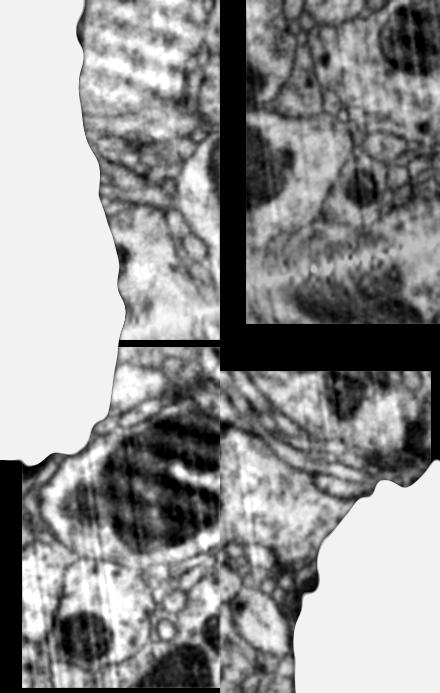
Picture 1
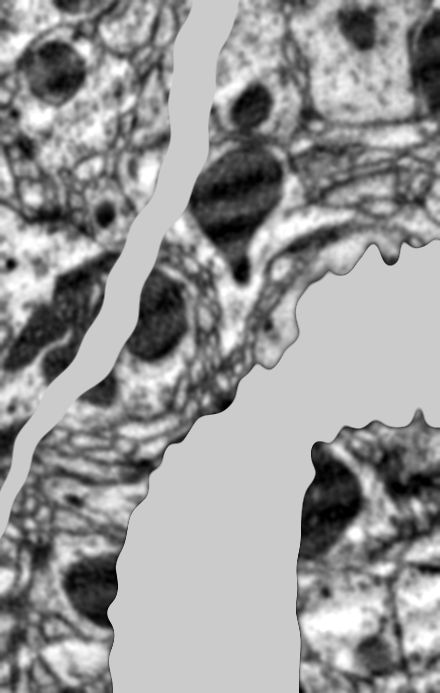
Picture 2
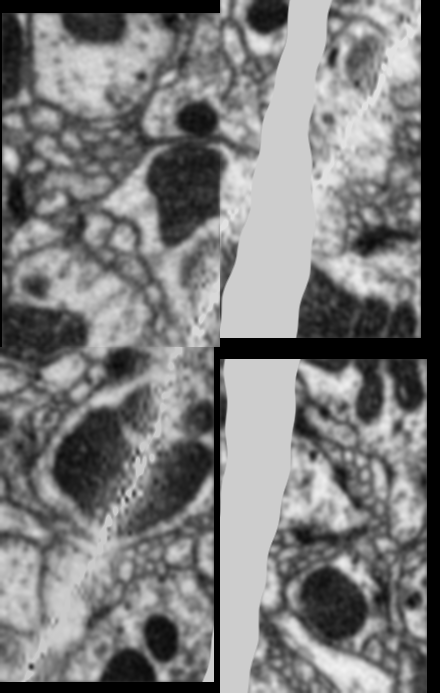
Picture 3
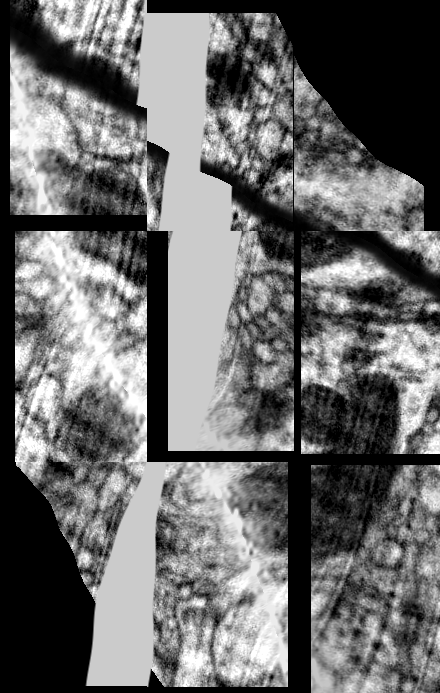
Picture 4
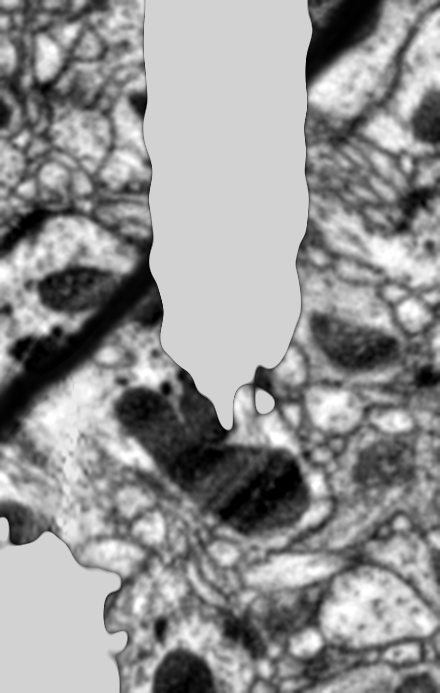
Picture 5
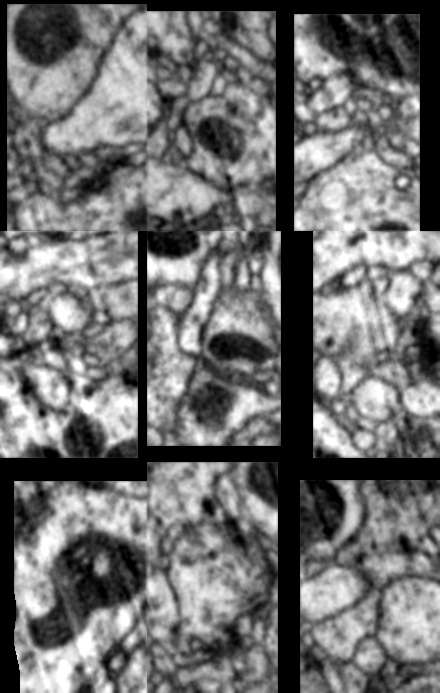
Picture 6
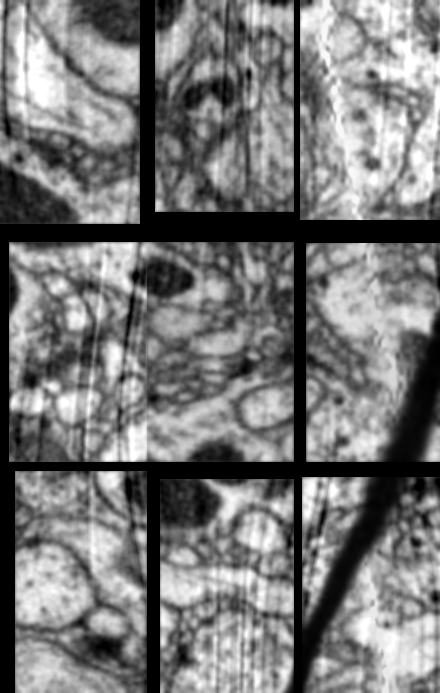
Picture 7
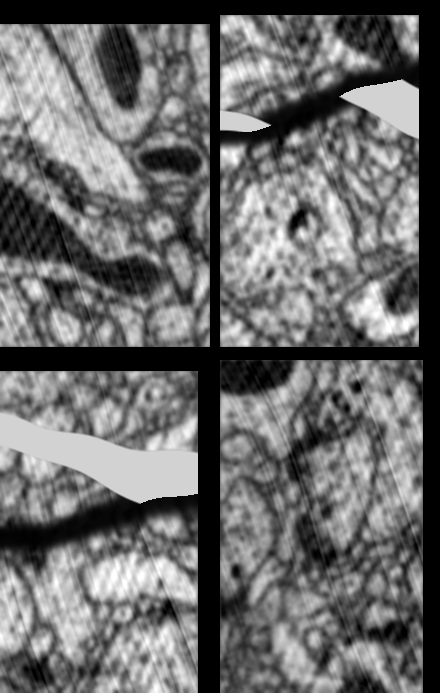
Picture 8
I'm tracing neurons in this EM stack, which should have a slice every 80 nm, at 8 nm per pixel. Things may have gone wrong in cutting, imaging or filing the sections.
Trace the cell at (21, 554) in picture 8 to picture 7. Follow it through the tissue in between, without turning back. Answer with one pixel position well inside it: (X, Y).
(98, 546)

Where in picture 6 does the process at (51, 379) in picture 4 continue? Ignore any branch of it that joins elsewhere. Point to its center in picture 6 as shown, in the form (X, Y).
(402, 293)

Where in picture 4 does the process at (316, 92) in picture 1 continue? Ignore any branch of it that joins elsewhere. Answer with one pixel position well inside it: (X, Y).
(120, 130)

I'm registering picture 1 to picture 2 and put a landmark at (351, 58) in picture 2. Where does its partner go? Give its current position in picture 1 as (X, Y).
(143, 48)

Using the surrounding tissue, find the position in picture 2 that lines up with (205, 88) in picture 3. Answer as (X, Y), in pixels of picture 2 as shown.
(260, 71)

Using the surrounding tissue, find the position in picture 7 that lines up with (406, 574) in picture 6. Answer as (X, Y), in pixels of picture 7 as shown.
(50, 543)

